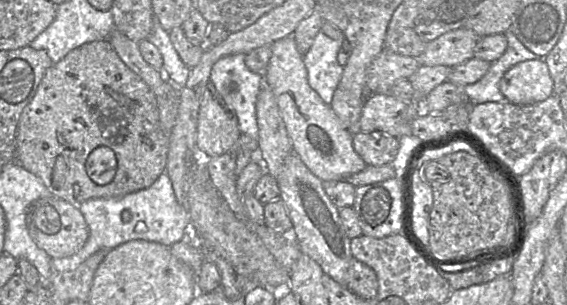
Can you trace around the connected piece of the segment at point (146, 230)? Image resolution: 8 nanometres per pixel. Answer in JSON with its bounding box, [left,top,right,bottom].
[52,172,191,272]

